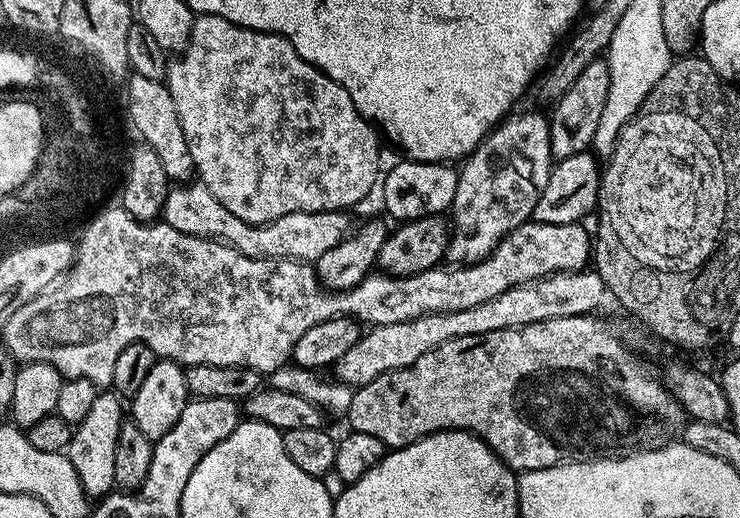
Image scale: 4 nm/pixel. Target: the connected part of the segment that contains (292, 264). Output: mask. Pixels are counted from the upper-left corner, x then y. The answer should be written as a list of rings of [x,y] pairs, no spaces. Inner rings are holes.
[[[113,206],[105,212],[100,212],[88,224],[88,229],[80,236],[80,244],[75,245],[74,259],[72,267],[68,269],[66,275],[55,286],[46,292],[41,292],[30,302],[26,302],[10,318],[2,329],[3,347],[8,349],[13,360],[17,362],[46,362],[54,366],[60,375],[69,379],[77,380],[86,378],[94,382],[97,389],[104,390],[111,385],[112,375],[114,374],[114,362],[122,350],[131,344],[142,343],[150,346],[150,350],[157,358],[173,360],[175,364],[187,366],[189,364],[209,364],[210,366],[234,366],[239,364],[242,368],[253,368],[262,374],[273,372],[276,368],[281,368],[289,363],[294,350],[294,342],[310,330],[310,326],[318,326],[318,322],[326,322],[335,316],[350,316],[353,320],[364,326],[375,326],[377,324],[393,324],[394,322],[406,322],[419,316],[426,316],[429,312],[457,312],[458,310],[470,310],[470,306],[478,306],[482,302],[490,302],[490,298],[498,298],[506,290],[510,290],[519,284],[528,284],[531,280],[541,280],[543,276],[552,276],[556,272],[578,272],[589,263],[590,257],[594,252],[594,240],[584,229],[583,223],[574,224],[538,224],[535,222],[525,222],[518,226],[518,230],[511,232],[505,240],[500,241],[500,245],[485,258],[479,260],[477,264],[462,264],[459,266],[437,266],[426,270],[417,276],[389,276],[387,274],[370,274],[358,286],[354,286],[345,292],[330,292],[323,288],[320,279],[316,276],[316,269],[311,263],[303,260],[259,260],[250,258],[238,250],[234,250],[232,245],[223,243],[219,240],[210,240],[202,236],[191,236],[182,234],[174,230],[174,226],[163,222],[153,222],[151,224],[141,224],[130,214],[126,214],[123,208]]]

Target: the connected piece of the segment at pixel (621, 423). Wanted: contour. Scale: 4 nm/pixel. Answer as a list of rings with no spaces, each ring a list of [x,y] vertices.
[[[589,314],[586,316],[567,316],[566,318],[550,318],[546,322],[530,322],[526,326],[518,326],[517,328],[503,328],[502,330],[494,330],[490,334],[478,334],[477,336],[467,336],[466,338],[454,338],[453,340],[447,340],[442,342],[440,348],[430,350],[426,354],[422,354],[422,358],[418,358],[418,362],[414,362],[409,368],[395,368],[390,370],[386,374],[378,374],[378,378],[374,378],[370,382],[359,385],[352,392],[352,401],[348,407],[346,413],[346,421],[348,420],[347,427],[354,432],[361,432],[362,434],[374,434],[374,438],[378,438],[383,442],[385,449],[395,450],[398,448],[405,448],[410,446],[415,440],[421,440],[427,436],[433,436],[435,432],[471,432],[472,435],[477,436],[481,442],[489,448],[490,451],[495,454],[496,457],[507,464],[513,472],[519,474],[521,472],[533,472],[534,470],[542,470],[543,468],[549,468],[550,466],[558,466],[559,464],[566,464],[573,460],[606,460],[613,456],[629,456],[635,452],[645,452],[646,450],[654,450],[655,448],[661,448],[667,444],[673,443],[677,439],[678,433],[683,429],[686,423],[686,413],[684,407],[677,402],[672,393],[668,391],[667,387],[627,348],[626,345],[620,341],[620,336],[607,324],[604,320],[599,320],[599,315]]]

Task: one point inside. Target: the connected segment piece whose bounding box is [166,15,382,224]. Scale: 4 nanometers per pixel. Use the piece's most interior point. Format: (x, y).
(239, 93)

